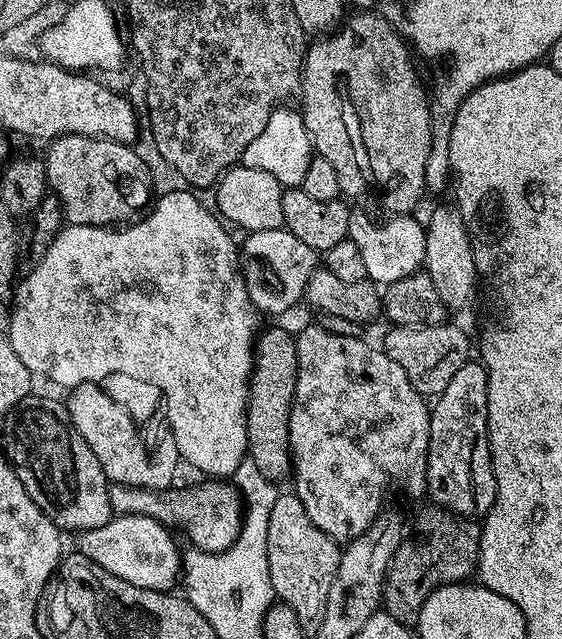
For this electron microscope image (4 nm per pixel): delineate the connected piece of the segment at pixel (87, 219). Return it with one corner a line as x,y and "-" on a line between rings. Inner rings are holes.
63,134
51,141
44,153
46,184
62,206
62,217
71,226
113,227
127,221
126,210
149,207
152,202
150,170
140,160
137,149
125,142
113,142
107,138
89,138
83,134

